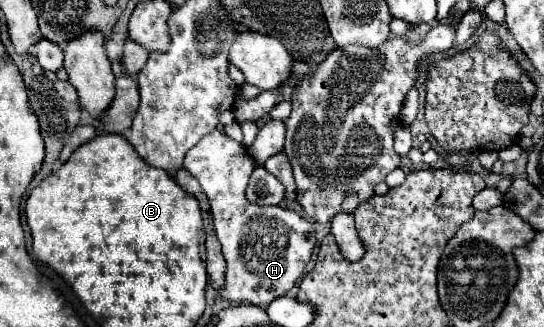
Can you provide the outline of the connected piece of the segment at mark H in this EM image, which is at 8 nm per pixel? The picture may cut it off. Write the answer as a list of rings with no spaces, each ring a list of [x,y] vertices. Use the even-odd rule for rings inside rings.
[[[221,132],[207,134],[185,154],[183,166],[199,180],[209,198],[213,228],[223,246],[227,262],[225,284],[215,290],[215,298],[231,300],[237,304],[267,306],[279,296],[285,296],[303,276],[305,266],[315,248],[315,228],[297,212],[281,206],[249,204],[245,186],[255,170],[253,158],[243,144],[237,144]]]

